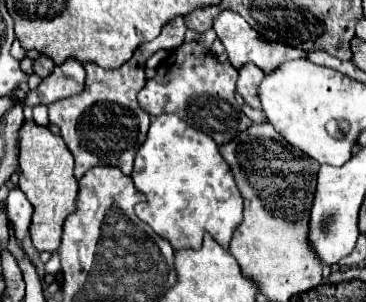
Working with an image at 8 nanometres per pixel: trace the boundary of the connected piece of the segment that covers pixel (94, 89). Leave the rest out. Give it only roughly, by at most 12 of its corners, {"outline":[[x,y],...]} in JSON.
{"outline":[[172,19],[122,67],[86,63],[84,91],[48,105],[76,179],[130,175],[150,125],[136,101],[144,65],[184,43]]}

